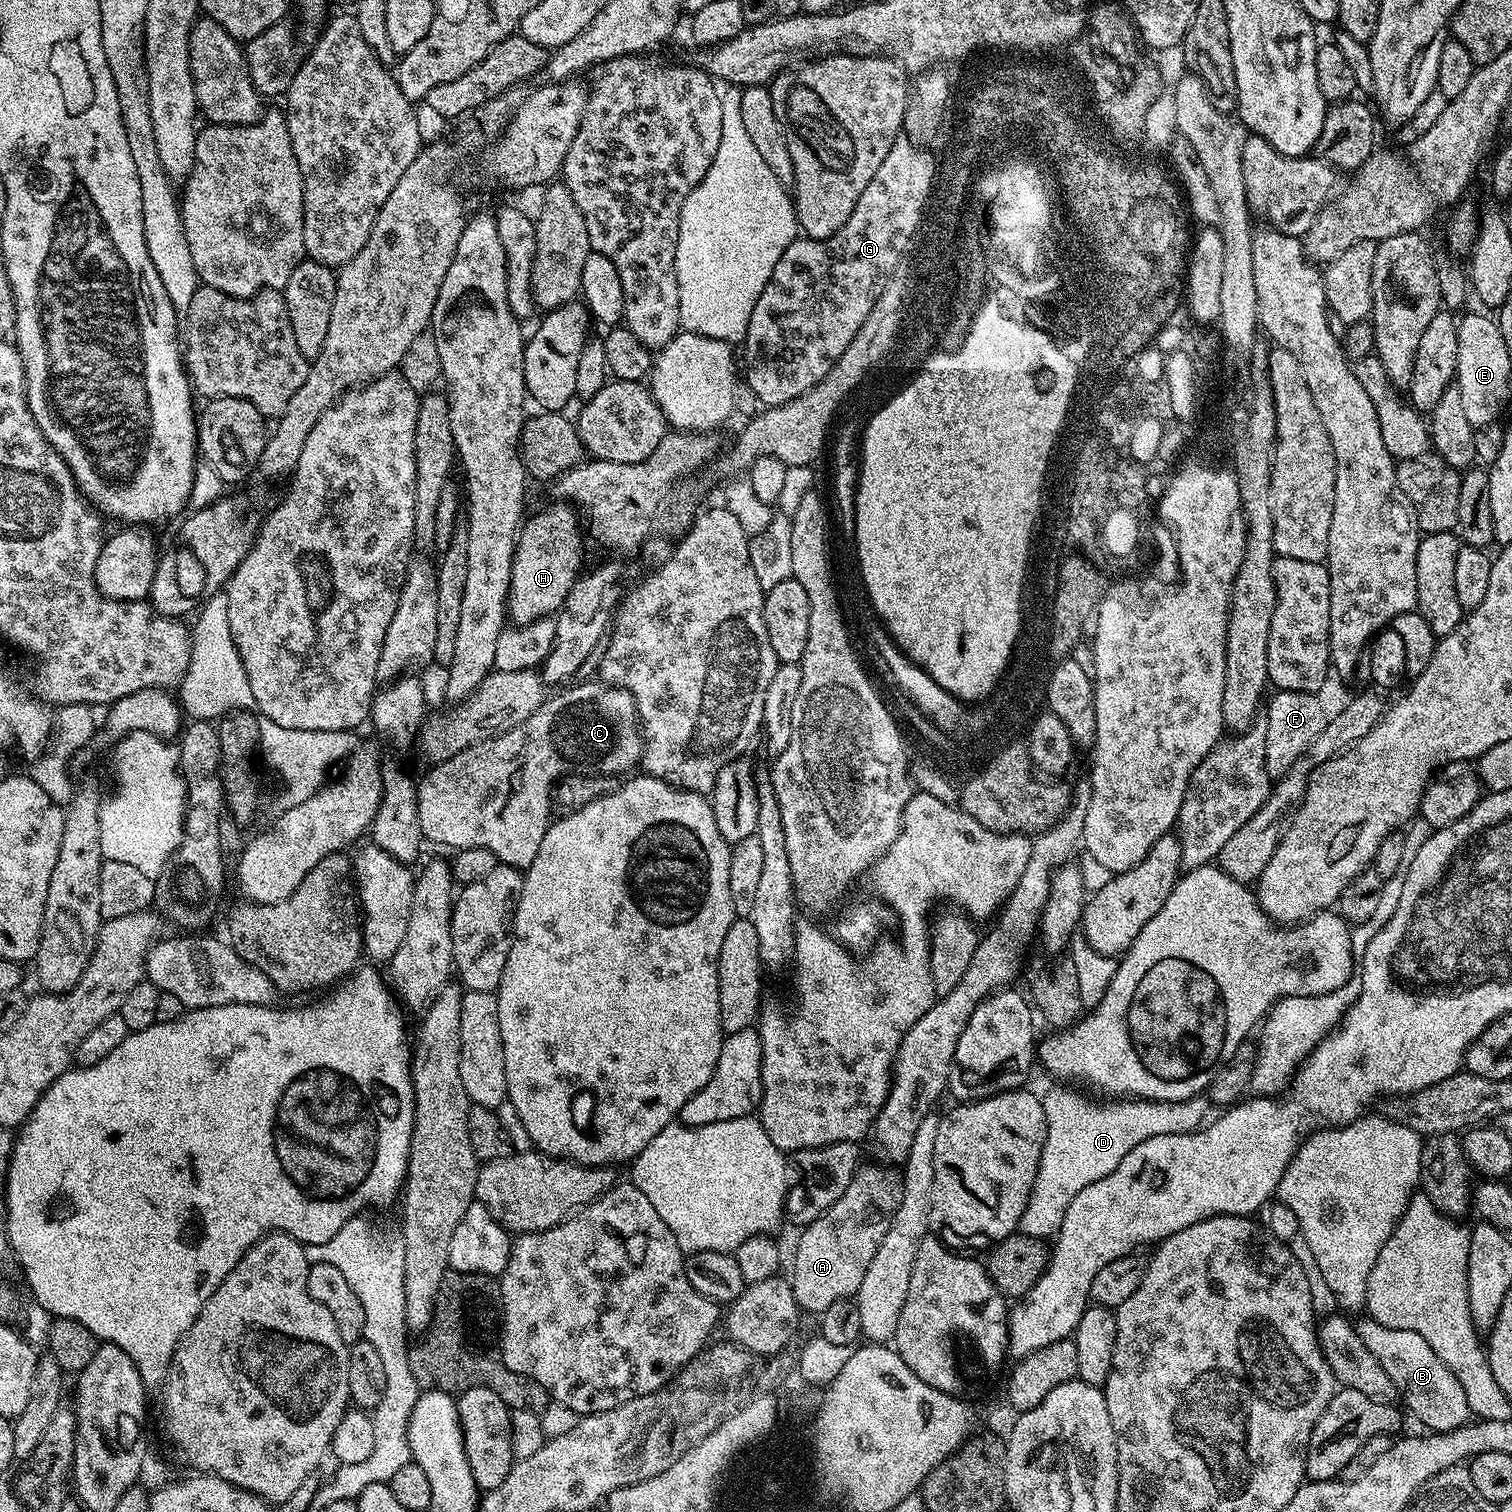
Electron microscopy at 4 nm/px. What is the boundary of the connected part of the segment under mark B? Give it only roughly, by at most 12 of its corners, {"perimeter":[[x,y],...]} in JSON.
{"perimeter":[[1357,1319],[1358,1338],[1428,1432],[1469,1423],[1462,1382],[1422,1334]]}

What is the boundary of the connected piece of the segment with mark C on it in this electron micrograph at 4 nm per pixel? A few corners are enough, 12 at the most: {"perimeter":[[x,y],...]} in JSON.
{"perimeter":[[613,684],[432,764],[420,835],[526,870],[576,772],[623,777],[644,738]]}

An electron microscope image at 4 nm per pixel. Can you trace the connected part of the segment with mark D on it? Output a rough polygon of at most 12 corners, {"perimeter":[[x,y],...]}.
{"perimeter":[[1075,1087],[1042,1096],[1046,1142],[1019,1231],[1055,1237],[1074,1197],[1138,1142],[1210,1109]]}

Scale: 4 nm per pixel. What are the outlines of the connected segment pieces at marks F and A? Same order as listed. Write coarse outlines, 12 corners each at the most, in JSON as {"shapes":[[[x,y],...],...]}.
{"shapes":[[[1273,691],[1264,765],[1279,778],[1322,734],[1319,695]],[[861,1167],[803,1225],[801,1310],[855,1297],[898,1206],[899,1171]]]}

